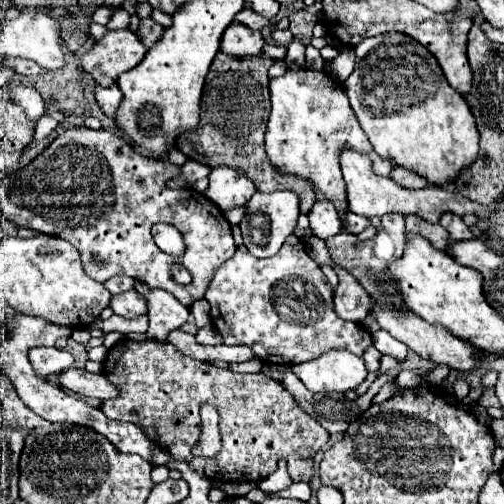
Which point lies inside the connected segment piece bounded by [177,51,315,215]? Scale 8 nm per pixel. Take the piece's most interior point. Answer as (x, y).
(235, 108)

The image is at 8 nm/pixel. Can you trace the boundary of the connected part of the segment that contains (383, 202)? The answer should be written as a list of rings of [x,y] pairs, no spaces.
[[[343,149],[341,169],[343,169],[345,185],[347,185],[349,209],[357,215],[383,217],[387,213],[401,213],[401,215],[419,215],[421,219],[425,219],[429,223],[437,223],[443,213],[455,213],[459,217],[473,213],[479,219],[489,221],[489,215],[495,211],[495,205],[479,205],[479,203],[475,203],[459,193],[451,193],[451,191],[445,191],[441,187],[425,187],[419,191],[403,189],[397,183],[393,183],[389,177],[377,177],[371,171],[371,161],[367,159],[367,155],[361,155],[361,153],[351,151],[351,149]]]

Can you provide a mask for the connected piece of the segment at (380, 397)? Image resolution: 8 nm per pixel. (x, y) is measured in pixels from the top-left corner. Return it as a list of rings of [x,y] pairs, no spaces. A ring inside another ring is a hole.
[[[385,383],[381,387],[378,394],[375,395],[372,402],[373,404],[382,403],[386,401],[387,399],[389,399],[390,397],[392,397],[393,395],[401,393],[401,392],[402,392],[402,389],[399,388],[398,386],[396,387],[393,383]]]

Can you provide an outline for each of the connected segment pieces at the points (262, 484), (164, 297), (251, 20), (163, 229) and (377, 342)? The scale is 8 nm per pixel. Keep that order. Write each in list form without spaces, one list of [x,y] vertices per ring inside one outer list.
[[[279,469],[277,473],[273,473],[269,479],[263,479],[259,481],[259,489],[261,491],[267,491],[267,493],[277,493],[277,491],[283,491],[291,485],[291,477],[287,475],[285,469]]]
[[[139,281],[135,283],[135,289],[145,295],[149,307],[149,329],[145,333],[147,339],[167,341],[167,335],[187,321],[189,309],[167,291],[151,289]]]
[[[243,9],[243,11],[239,11],[239,15],[235,15],[235,23],[241,23],[249,29],[263,29],[265,25],[269,25],[269,19],[261,17],[259,13],[255,13],[251,9]]]
[[[157,223],[153,225],[153,239],[157,243],[157,247],[169,255],[181,255],[185,251],[183,247],[183,239],[179,235],[175,235],[175,227],[167,225],[167,223]]]
[[[377,331],[377,333],[373,333],[373,345],[383,353],[383,355],[389,355],[389,357],[393,357],[393,359],[397,359],[399,363],[403,363],[405,361],[405,357],[407,357],[407,345],[403,345],[401,341],[397,341],[397,339],[393,339],[387,331]]]

